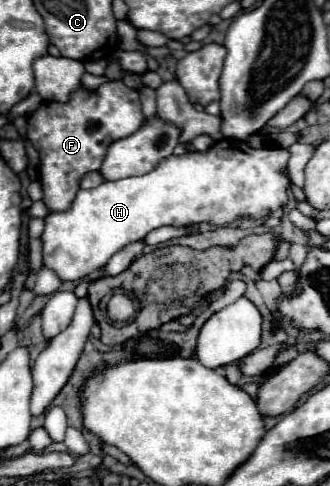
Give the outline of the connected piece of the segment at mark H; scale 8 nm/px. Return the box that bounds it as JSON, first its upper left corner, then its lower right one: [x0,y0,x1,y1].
[42,140,290,280]

